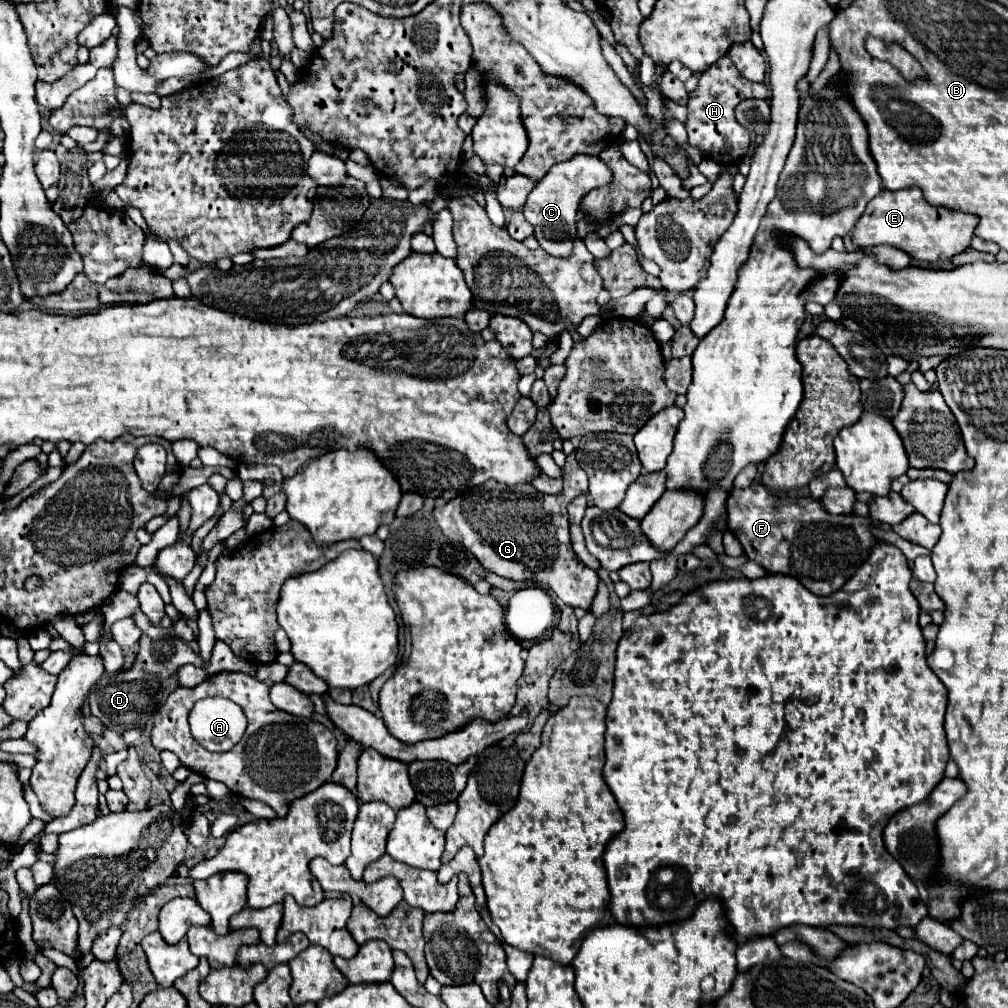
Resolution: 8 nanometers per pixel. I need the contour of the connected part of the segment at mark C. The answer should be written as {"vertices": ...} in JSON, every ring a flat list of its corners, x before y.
{"vertices":[[573,156,573,160,565,164,555,164,531,190,523,214,525,218,535,226,535,238,539,246,553,254,553,256,569,256,573,250,573,240,577,238,577,226,575,226,575,214,579,208,579,202,595,188,607,186,613,180,613,172,607,168,605,162,597,160,597,156]]}

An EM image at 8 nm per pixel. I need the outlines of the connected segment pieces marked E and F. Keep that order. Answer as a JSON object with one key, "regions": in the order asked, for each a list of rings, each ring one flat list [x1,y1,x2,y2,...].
{"regions":[[[905,188,897,192,883,190,867,204,863,216,857,220,853,228,853,244,863,248,889,244,907,252,915,260,937,262,961,254,969,246,977,224,977,216,949,212,945,208,933,208,931,204,925,204,919,188]],[[753,482,745,490,731,490,727,498,727,526,735,534,735,538,741,542,743,552,749,560,761,564,769,574,787,574,797,578,807,590,811,590,817,596,829,596,857,572,857,568,867,560,871,544,875,544,875,536,869,530,871,518,861,518,853,514,845,516,833,516,827,514,821,508,819,500,813,500,811,496,801,496,795,502,781,504,781,500,769,492,759,482]]]}

